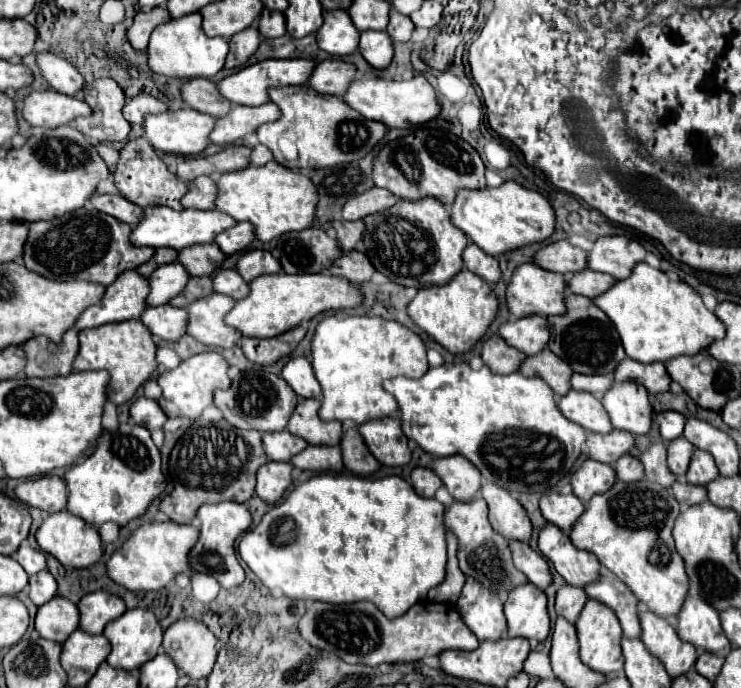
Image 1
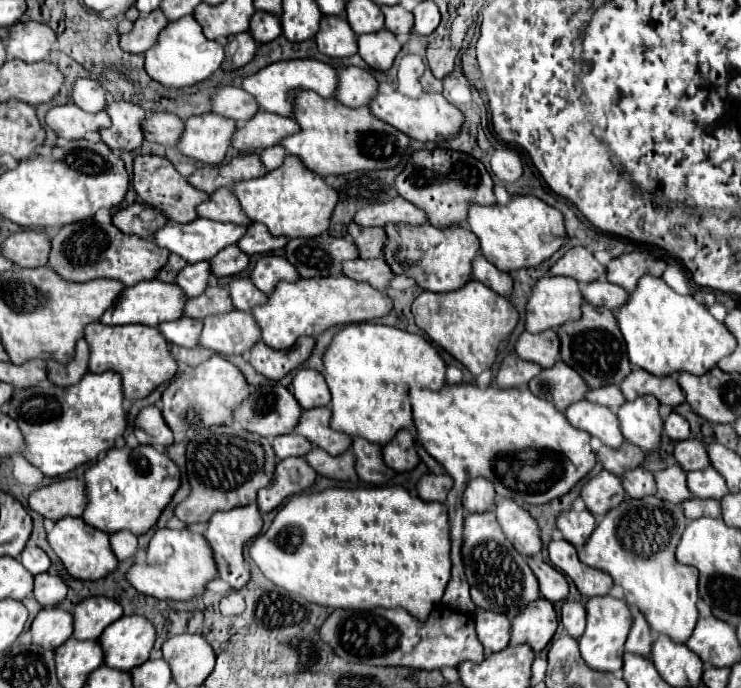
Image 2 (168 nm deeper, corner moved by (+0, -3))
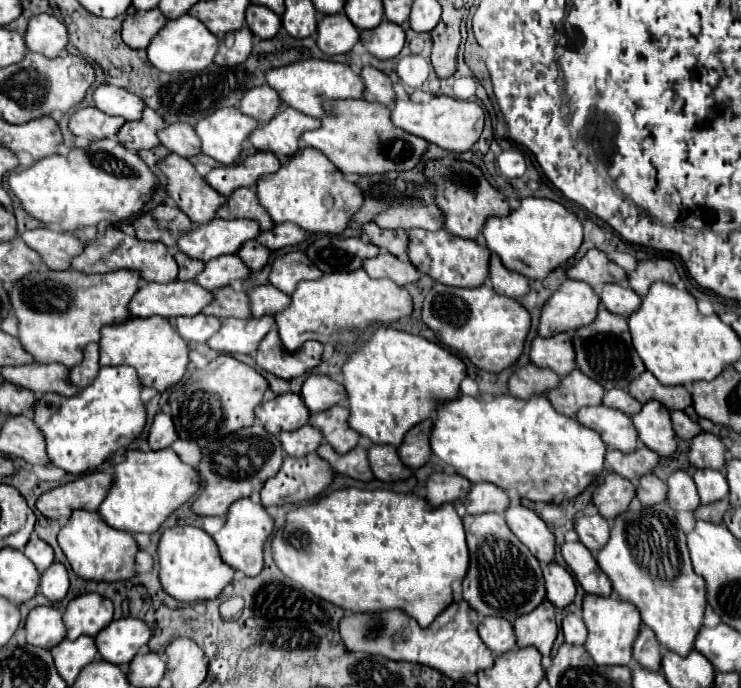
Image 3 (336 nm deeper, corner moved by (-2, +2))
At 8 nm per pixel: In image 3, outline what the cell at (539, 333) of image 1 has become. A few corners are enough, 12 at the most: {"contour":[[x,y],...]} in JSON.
{"contour":[[568,332],[536,336],[532,364],[558,376],[576,366]]}

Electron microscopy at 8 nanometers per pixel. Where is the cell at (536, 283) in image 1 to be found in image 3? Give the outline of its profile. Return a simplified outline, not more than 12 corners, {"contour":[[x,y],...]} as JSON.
{"contour":[[564,280],[542,306],[538,334],[572,332],[596,318],[600,298]]}

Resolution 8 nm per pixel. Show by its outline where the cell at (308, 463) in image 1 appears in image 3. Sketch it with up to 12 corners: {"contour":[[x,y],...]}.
{"contour":[[322,444],[318,456],[334,472],[370,482],[374,478],[366,450],[346,454]]}

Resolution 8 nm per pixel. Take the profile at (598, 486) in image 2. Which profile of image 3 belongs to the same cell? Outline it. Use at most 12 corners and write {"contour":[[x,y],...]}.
{"contour":[[608,472],[592,502],[612,520],[634,498],[634,484]]}

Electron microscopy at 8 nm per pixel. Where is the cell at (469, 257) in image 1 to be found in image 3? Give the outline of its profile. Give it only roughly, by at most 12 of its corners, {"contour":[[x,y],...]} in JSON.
{"contour":[[490,256],[488,282],[508,298],[528,292],[528,280]]}

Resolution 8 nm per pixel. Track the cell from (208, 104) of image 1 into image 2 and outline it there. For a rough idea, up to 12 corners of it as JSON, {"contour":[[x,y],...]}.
{"contour":[[244,89],[214,93],[212,111],[238,123],[258,113]]}

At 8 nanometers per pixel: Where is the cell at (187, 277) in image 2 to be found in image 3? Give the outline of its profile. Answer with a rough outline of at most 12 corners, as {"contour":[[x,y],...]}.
{"contour":[[238,256],[208,260],[194,282],[212,292],[250,270]]}

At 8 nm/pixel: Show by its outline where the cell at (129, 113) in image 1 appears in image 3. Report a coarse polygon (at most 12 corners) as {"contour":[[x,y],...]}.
{"contour":[[168,122],[158,140],[184,158],[200,152],[200,140],[186,122]]}

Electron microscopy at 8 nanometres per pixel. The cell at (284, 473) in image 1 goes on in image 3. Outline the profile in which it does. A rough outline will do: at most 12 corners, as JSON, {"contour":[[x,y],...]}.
{"contour":[[316,452],[286,456],[262,506],[312,500],[330,486]]}

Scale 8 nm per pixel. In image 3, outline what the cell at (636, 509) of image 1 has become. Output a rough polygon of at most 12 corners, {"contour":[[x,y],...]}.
{"contour":[[664,500],[610,522],[596,562],[686,656],[706,610]]}

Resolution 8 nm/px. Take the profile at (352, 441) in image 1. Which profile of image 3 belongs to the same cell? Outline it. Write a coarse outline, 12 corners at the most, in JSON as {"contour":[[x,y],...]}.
{"contour":[[394,446],[368,450],[374,476],[382,482],[410,476]]}

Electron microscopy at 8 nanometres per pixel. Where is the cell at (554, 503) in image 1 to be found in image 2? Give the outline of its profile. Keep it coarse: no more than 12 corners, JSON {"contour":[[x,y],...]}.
{"contour":[[564,511],[556,519],[564,539],[576,547],[594,533],[590,511]]}

